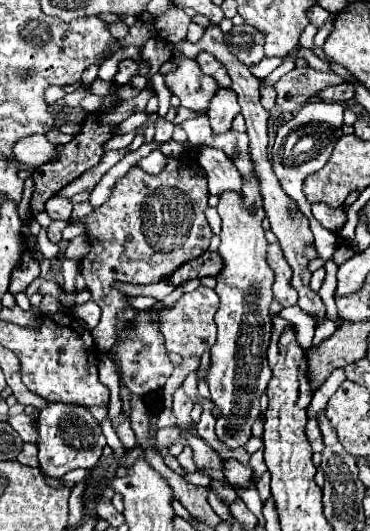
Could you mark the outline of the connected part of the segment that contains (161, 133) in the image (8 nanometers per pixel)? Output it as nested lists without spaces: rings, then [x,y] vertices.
[[[159,118],[159,120],[157,120],[157,124],[155,124],[155,138],[153,138],[153,142],[161,144],[161,142],[167,142],[167,140],[171,140],[171,134],[173,134],[173,130],[175,130],[175,124],[167,122],[165,118]]]

